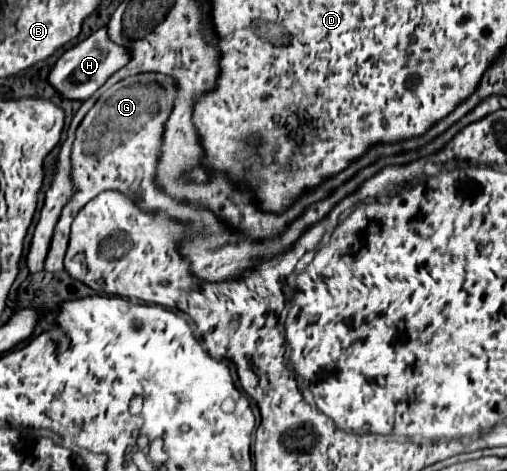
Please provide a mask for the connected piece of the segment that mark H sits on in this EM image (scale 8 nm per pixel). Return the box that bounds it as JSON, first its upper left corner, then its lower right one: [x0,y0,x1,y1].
[49,29,131,101]

